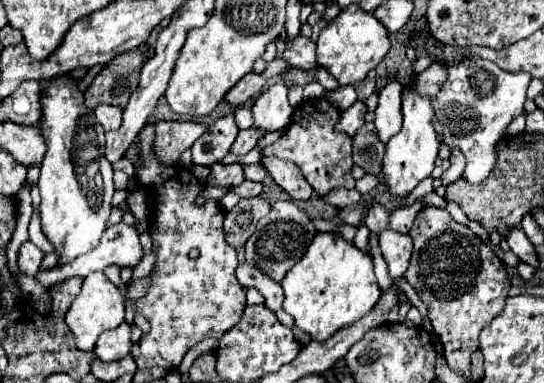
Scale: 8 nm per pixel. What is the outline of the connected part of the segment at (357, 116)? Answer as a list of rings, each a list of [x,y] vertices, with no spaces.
[[[357,100],[351,108],[347,108],[345,112],[341,112],[341,120],[339,120],[339,124],[335,126],[335,130],[337,132],[345,132],[347,136],[355,136],[355,132],[363,126],[363,116],[365,116],[365,112],[367,112],[367,108],[365,108],[365,104],[361,102],[361,100]]]

